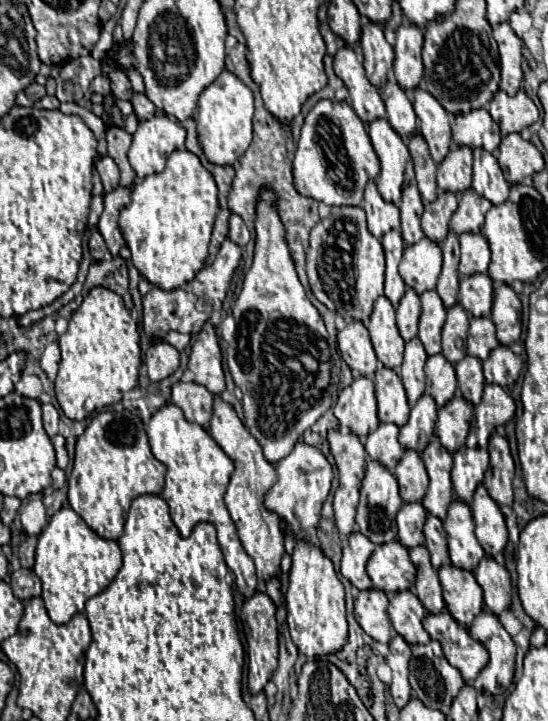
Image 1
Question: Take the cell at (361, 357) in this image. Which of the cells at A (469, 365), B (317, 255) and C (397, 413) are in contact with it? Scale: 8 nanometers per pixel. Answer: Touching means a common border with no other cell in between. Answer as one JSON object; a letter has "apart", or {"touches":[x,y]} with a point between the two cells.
{"A":"apart","B":{"touches":[357,320]},"C":{"touches":[375,371]}}

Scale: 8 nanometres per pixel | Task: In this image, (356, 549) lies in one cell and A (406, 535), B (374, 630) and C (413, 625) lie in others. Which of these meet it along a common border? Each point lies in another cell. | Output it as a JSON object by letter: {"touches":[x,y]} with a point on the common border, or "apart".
{"A":"apart","B":{"touches":[365,589]},"C":"apart"}

